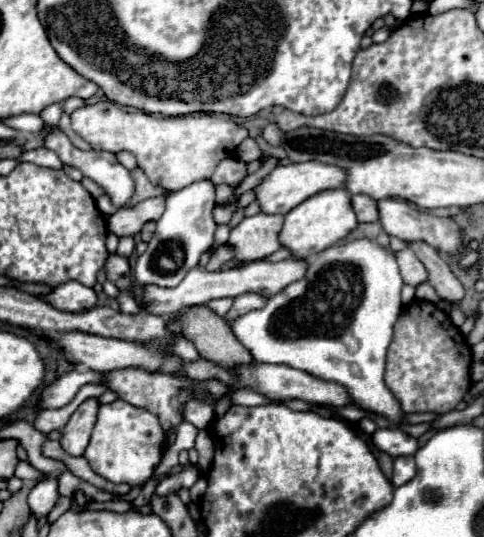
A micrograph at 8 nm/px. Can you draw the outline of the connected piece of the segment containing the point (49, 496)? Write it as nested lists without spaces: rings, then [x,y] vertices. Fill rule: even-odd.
[[[47,478],[43,482],[37,482],[35,488],[29,492],[29,508],[35,518],[43,518],[49,514],[49,510],[55,506],[59,494],[57,494],[57,480]]]

